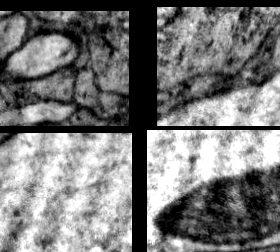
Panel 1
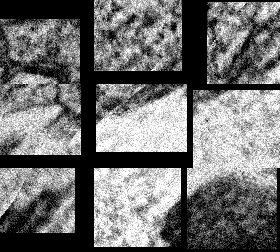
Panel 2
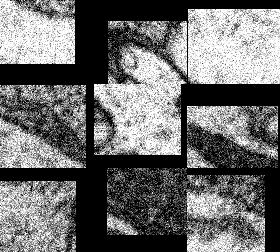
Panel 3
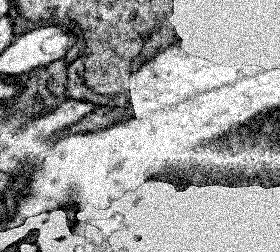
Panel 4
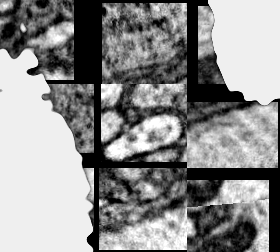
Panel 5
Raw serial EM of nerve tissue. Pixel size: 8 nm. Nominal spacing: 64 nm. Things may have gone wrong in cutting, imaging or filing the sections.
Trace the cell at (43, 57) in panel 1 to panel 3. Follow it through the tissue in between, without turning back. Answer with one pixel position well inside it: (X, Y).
(143, 65)

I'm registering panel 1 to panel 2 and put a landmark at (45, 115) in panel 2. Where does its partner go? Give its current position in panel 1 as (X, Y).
(70, 107)

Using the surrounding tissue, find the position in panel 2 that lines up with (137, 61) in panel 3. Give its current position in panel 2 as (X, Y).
(46, 77)

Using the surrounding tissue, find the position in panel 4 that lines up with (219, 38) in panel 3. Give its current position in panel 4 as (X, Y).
(216, 86)

